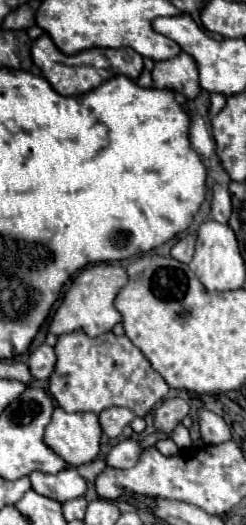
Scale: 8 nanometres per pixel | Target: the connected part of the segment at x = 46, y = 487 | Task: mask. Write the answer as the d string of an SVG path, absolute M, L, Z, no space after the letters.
M67 467L59 473L43 473L43 471L33 471L31 475L31 489L37 491L43 497L55 499L59 503L65 503L69 499L77 499L85 495L87 483L85 479L77 473L75 467Z

